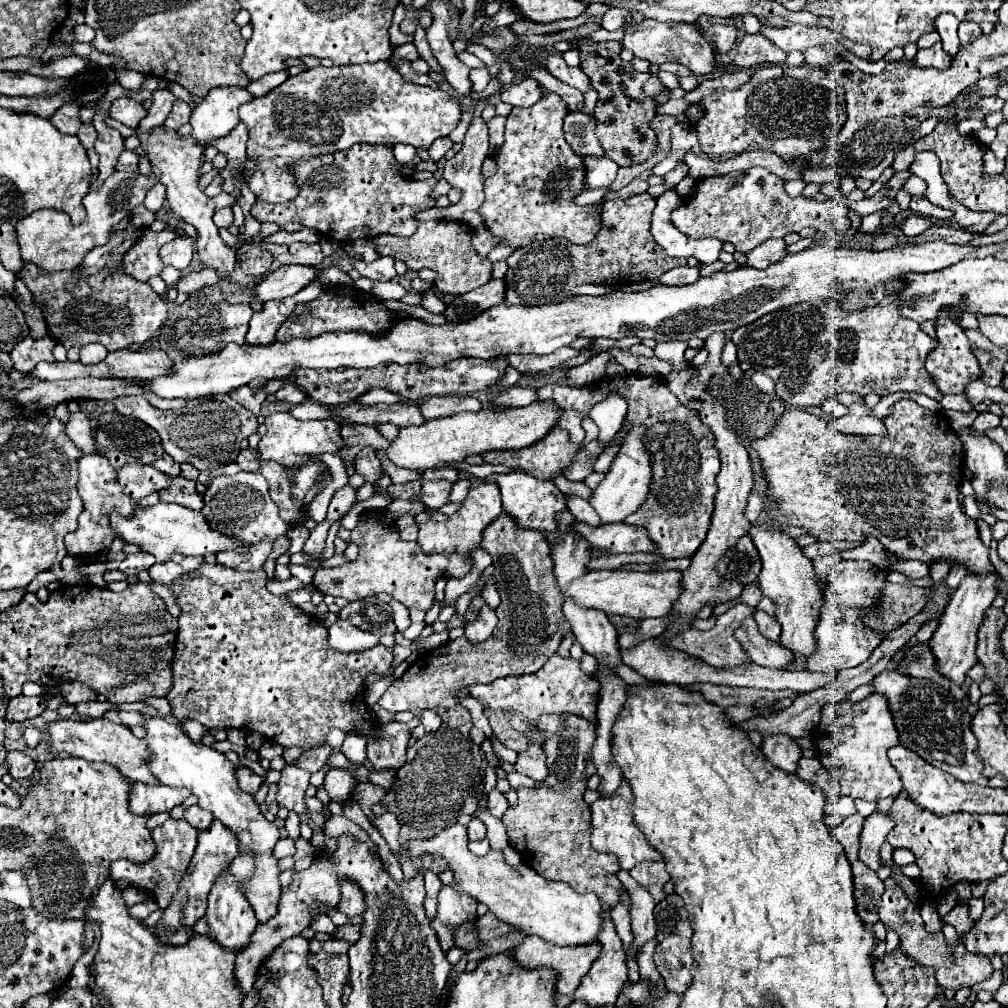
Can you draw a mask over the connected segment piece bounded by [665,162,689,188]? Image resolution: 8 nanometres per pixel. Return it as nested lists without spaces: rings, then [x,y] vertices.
[[[681,162],[677,168],[673,168],[673,170],[665,176],[665,184],[669,184],[671,188],[677,186],[677,184],[687,176],[687,172],[689,172],[689,166],[687,166],[685,162]]]

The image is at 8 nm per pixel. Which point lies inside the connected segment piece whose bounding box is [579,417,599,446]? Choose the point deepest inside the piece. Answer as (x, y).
(591, 431)

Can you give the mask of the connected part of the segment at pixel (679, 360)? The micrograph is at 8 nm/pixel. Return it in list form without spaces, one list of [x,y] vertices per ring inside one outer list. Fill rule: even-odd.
[[[659,342],[655,348],[655,354],[675,364],[673,370],[683,370],[685,368],[685,358],[683,358],[685,348],[687,348],[687,342]]]

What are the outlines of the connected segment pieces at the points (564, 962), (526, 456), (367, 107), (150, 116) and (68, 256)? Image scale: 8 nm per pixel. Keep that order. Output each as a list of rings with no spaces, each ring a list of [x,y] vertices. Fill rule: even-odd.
[[[535,936],[525,938],[523,944],[513,948],[513,954],[515,954],[515,958],[521,966],[525,966],[525,968],[539,968],[539,966],[553,968],[559,974],[557,990],[561,994],[567,994],[567,996],[573,996],[573,992],[577,990],[581,978],[589,972],[591,964],[599,958],[599,952],[601,952],[599,942],[593,942],[591,946],[557,946],[553,942],[545,942],[543,938],[535,938]]]
[[[555,426],[543,440],[535,446],[523,450],[503,450],[503,452],[485,452],[485,464],[503,464],[513,470],[527,472],[539,480],[553,480],[561,476],[563,468],[571,466],[579,446],[569,442],[565,430]]]
[[[389,62],[351,64],[351,66],[317,66],[291,76],[281,86],[239,108],[239,120],[247,126],[247,158],[257,162],[253,176],[247,180],[249,190],[265,202],[285,204],[299,194],[293,176],[293,162],[319,154],[347,150],[353,144],[411,144],[427,150],[433,140],[449,136],[461,120],[461,104],[455,94],[440,88],[425,88],[405,81]]]
[[[167,88],[155,90],[155,92],[153,92],[153,104],[151,104],[151,108],[147,110],[147,116],[141,118],[137,130],[151,130],[151,128],[163,126],[167,114],[171,112],[173,102],[175,102],[175,96],[173,96]]]
[[[139,172],[111,174],[99,190],[89,192],[85,196],[87,218],[79,226],[73,226],[69,216],[59,210],[37,210],[35,214],[29,214],[27,218],[23,218],[15,224],[17,244],[21,250],[23,262],[31,262],[47,272],[75,270],[89,250],[109,242],[111,226],[115,226],[125,216],[129,216],[135,206],[143,204],[143,198],[151,186],[153,186],[153,182]]]

